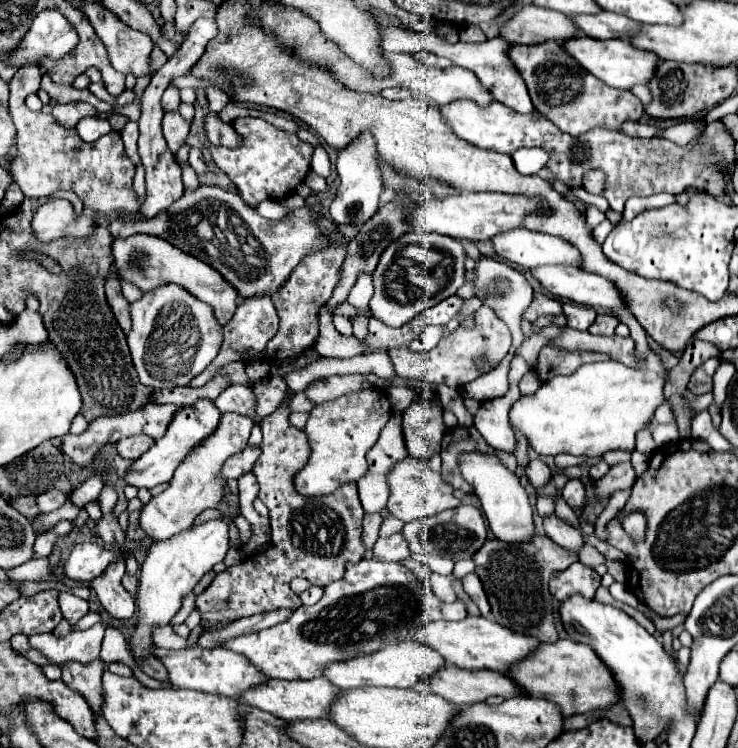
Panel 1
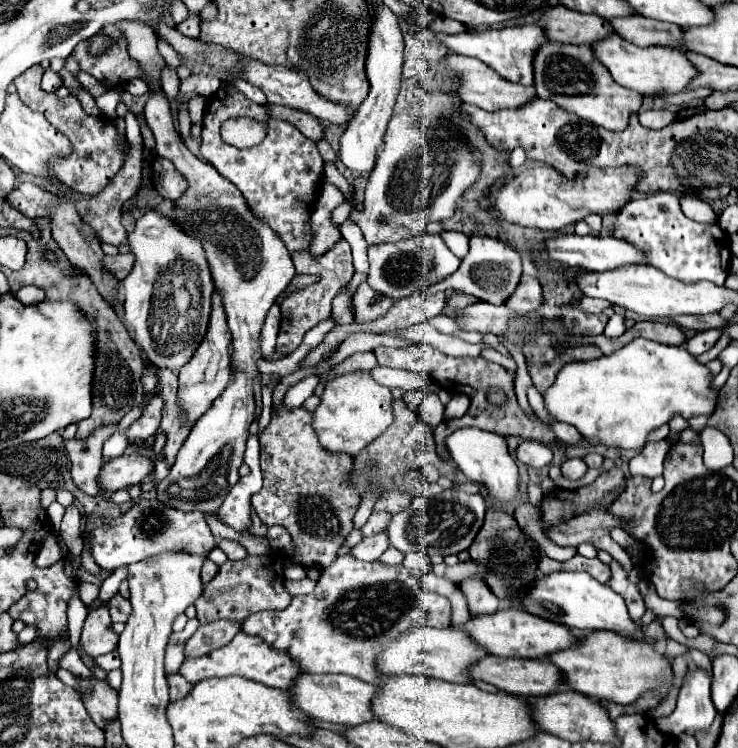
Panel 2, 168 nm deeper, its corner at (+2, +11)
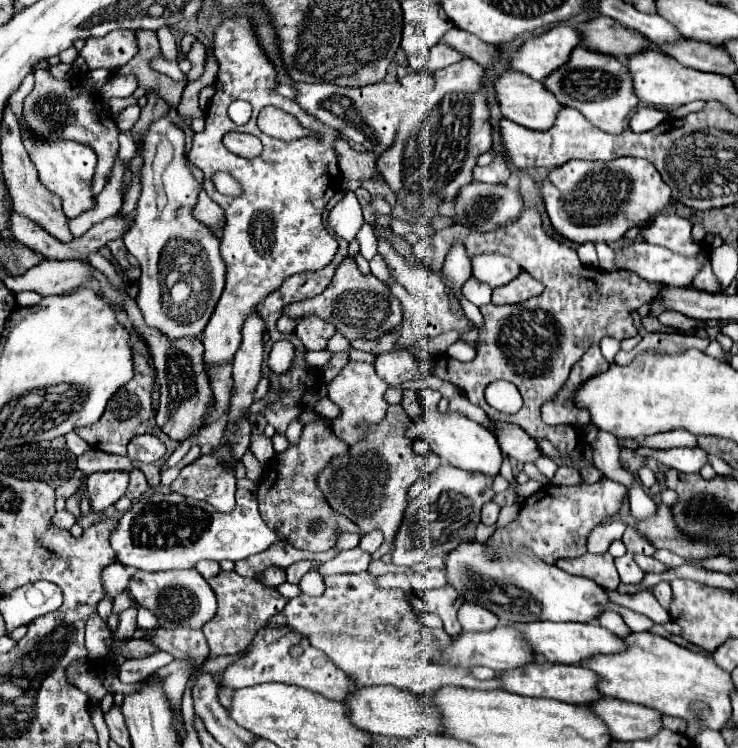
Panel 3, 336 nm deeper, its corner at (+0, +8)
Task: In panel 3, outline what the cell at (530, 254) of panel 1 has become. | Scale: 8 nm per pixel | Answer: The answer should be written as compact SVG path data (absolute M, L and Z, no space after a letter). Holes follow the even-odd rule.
M628 242L624 246L624 250L616 252L616 264L624 270L638 272L648 282L658 282L658 284L666 284L666 286L690 286L694 276L702 270L702 264L706 264L706 256L682 256L682 254L670 252L656 244Z

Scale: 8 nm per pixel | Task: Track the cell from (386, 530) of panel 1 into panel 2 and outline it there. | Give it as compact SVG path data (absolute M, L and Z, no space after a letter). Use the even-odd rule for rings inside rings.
M372 511L370 519L362 527L362 533L368 537L368 535L374 535L378 531L384 531L390 525L390 519L392 519L392 515L386 511Z

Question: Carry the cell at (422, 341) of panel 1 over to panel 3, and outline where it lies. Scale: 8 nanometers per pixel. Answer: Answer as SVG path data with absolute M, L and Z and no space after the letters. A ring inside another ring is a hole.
M470 278L470 280L462 286L460 294L462 294L466 300L470 300L472 304L476 304L476 306L484 306L486 302L490 302L492 288L490 288L488 284L476 280L476 278Z

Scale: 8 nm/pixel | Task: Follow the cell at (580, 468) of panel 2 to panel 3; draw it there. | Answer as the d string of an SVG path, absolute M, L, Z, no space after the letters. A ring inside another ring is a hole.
M560 466L554 474L554 478L550 480L550 484L554 484L554 486L576 486L580 482L582 482L580 472L570 466Z

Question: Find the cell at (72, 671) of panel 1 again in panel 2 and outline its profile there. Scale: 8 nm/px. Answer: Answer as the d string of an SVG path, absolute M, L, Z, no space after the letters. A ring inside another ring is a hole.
M78 677L80 683L88 681L92 685L90 693L80 693L84 707L88 709L88 715L92 721L104 729L104 725L118 717L118 693L106 683L96 677Z

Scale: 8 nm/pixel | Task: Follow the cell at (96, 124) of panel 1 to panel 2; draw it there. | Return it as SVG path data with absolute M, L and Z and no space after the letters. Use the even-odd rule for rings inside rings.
M108 89L102 97L96 99L96 105L98 105L100 113L102 113L104 117L110 117L112 121L118 119L118 115L116 115L116 105L118 105L118 103L120 103L120 93L116 93L114 89Z

